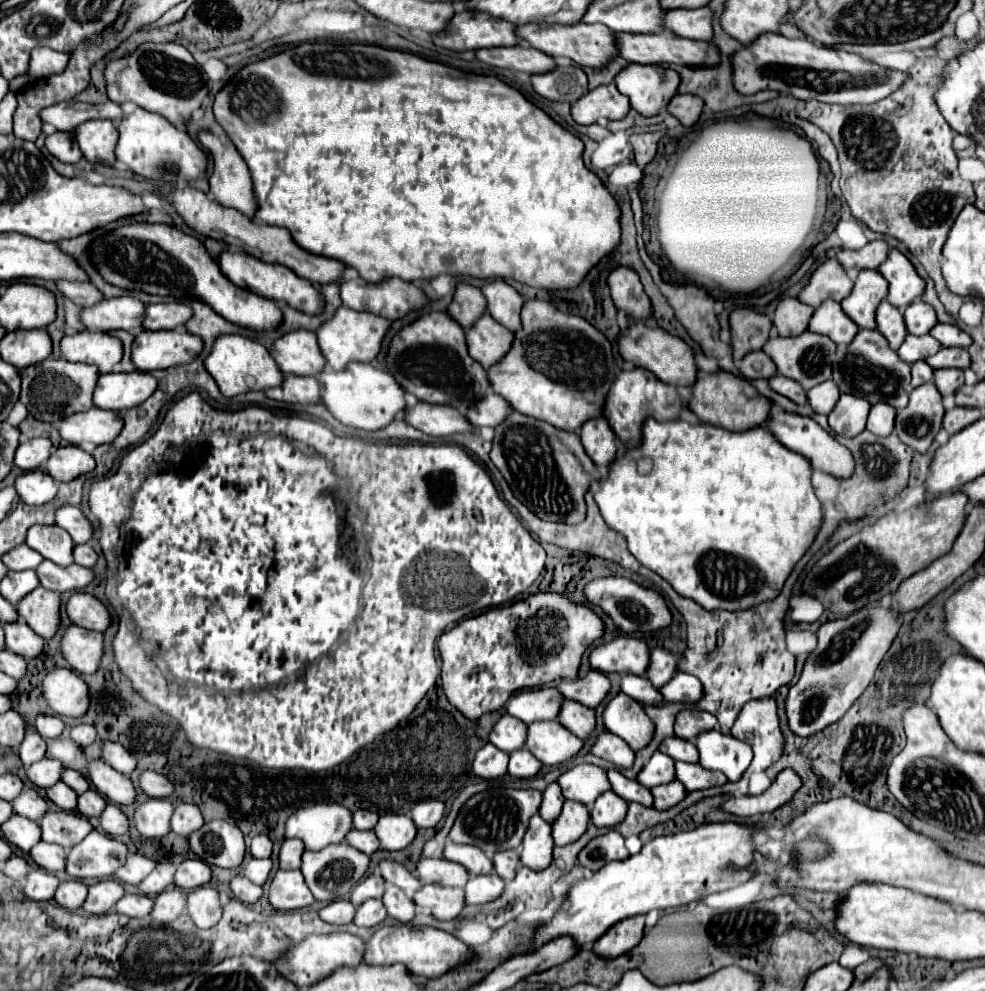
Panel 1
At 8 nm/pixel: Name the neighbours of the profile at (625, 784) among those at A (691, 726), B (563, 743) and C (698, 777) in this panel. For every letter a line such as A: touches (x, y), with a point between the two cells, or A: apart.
A: apart
B: apart
C: apart

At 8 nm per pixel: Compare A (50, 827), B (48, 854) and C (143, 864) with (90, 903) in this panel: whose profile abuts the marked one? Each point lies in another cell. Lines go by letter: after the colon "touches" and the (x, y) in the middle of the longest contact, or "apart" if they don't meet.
A: apart
B: apart
C: touches (118, 881)

